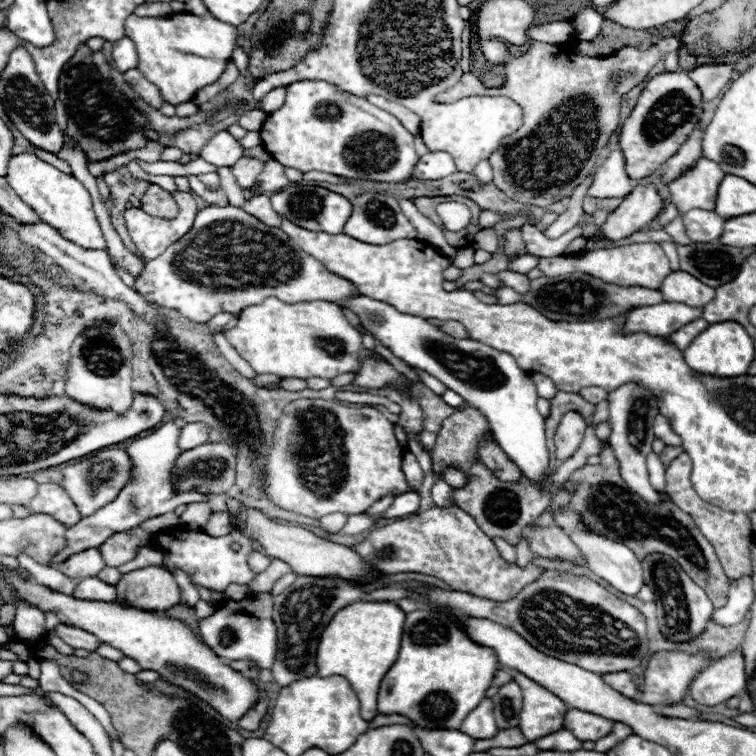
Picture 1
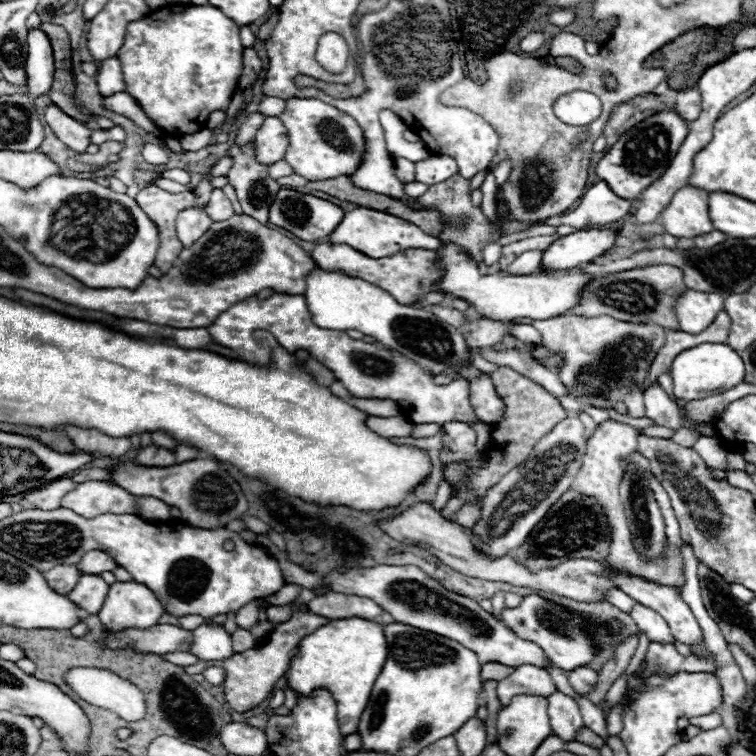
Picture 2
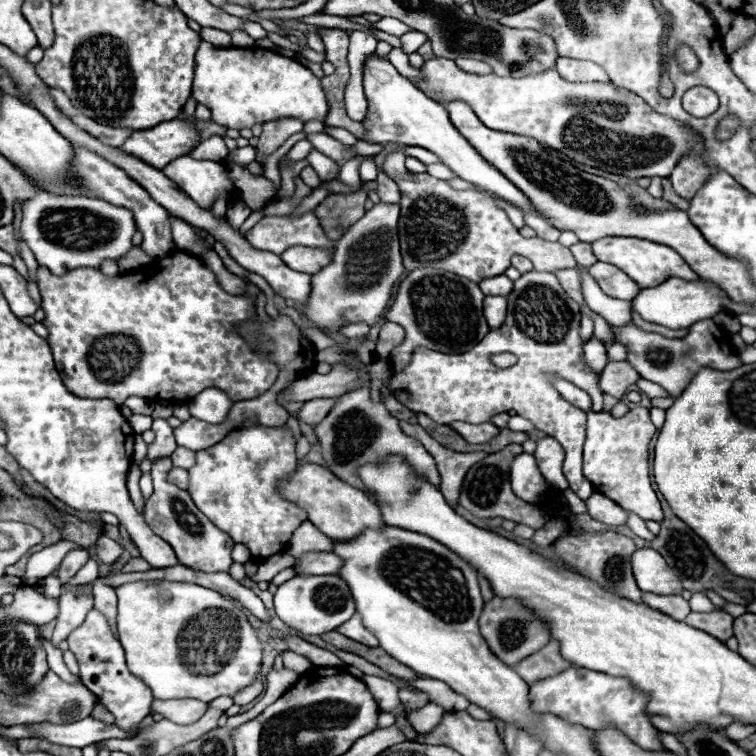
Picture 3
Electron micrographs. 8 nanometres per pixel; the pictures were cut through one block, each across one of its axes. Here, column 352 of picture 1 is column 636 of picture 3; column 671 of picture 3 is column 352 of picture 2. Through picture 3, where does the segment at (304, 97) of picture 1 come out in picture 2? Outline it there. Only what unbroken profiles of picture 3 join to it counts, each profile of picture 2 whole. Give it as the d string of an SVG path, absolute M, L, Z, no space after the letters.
M288 98L284 114L278 118L288 132L290 146L284 160L294 168L294 174L306 180L326 180L342 174L348 176L358 168L364 152L364 130L350 114L318 98Z

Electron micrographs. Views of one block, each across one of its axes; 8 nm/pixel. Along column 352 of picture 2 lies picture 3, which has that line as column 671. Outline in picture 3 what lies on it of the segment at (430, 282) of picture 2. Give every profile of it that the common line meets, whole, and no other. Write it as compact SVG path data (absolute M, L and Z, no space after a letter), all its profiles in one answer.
M606 236L606 238L600 238L600 240L592 242L592 250L594 250L594 254L600 262L618 266L632 280L636 280L636 284L640 284L640 288L654 288L656 284L668 280L670 276L680 276L682 280L700 280L700 276L694 270L690 270L690 266L680 258L680 254L676 254L668 246L654 244L654 242L648 242L648 240L620 238L620 236L610 236L608 238Z

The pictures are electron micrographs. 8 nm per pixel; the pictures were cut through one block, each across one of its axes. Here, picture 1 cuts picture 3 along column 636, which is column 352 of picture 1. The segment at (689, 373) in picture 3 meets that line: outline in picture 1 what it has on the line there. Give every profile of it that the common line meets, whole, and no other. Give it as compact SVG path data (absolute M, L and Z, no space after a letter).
M278 298L264 300L262 304L244 308L244 310L240 312L240 316L238 316L238 324L236 324L234 328L226 330L224 336L226 336L226 340L236 348L236 352L238 352L238 354L240 354L240 356L254 368L256 374L276 374L276 376L280 376L280 378L312 378L312 376L318 376L318 378L328 378L328 380L332 380L334 376L340 376L340 374L346 374L346 372L354 372L354 370L360 372L364 360L366 360L368 356L372 356L372 354L378 354L378 352L374 352L374 350L366 350L366 348L362 346L362 334L360 334L356 328L352 328L352 326L348 324L348 320L346 320L342 308L340 308L336 302L326 302L326 300L298 302L298 304L284 304L284 302L280 302Z

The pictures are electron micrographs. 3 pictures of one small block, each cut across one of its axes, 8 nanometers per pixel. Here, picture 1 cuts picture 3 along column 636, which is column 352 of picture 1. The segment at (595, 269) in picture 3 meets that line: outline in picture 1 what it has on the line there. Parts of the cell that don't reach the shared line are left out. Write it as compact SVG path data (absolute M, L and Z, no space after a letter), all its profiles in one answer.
M208 206L204 210L198 210L192 228L176 244L172 244L162 256L146 262L146 268L136 278L134 288L140 296L164 308L174 308L192 322L208 322L220 312L238 314L240 310L260 304L270 296L276 296L288 304L312 302L312 300L338 302L340 296L348 296L348 292L358 292L354 284L328 272L318 260L302 252L280 228L270 228L264 222L250 216L248 212L244 212L242 208L234 208L234 206L226 206L226 208Z

